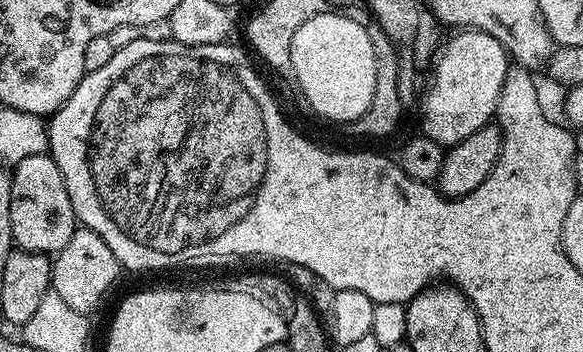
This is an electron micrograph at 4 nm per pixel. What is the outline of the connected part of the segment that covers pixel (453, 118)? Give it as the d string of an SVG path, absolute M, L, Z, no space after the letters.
M480 29L456 33L459 34L440 51L431 86L423 97L422 136L444 147L461 143L461 139L469 139L473 131L492 124L509 68L509 54L493 35Z

